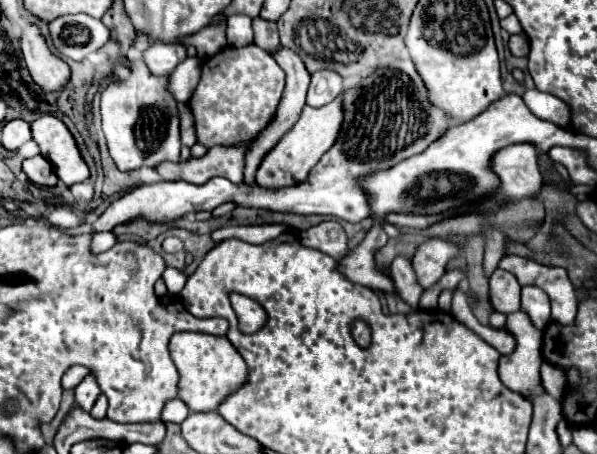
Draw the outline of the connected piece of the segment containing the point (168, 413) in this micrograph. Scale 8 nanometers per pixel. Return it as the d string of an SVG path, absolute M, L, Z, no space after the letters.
M172 398L164 404L162 408L162 422L174 422L174 424L180 424L184 422L188 416L188 406L178 400L178 398Z

